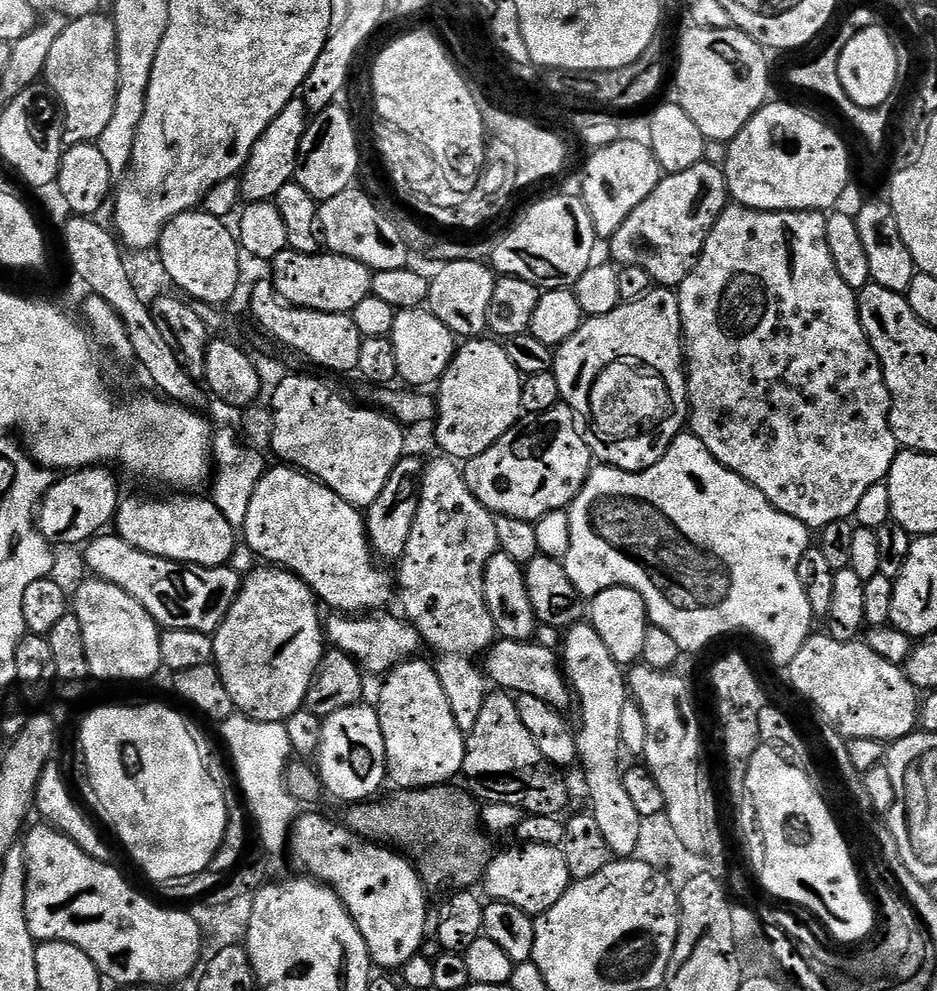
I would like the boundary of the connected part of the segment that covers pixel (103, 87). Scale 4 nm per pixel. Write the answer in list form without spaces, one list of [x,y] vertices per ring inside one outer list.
[[[104,15],[78,18],[68,23],[66,30],[62,30],[62,38],[54,42],[46,62],[44,76],[64,107],[62,140],[68,146],[99,141],[102,130],[110,123],[110,114],[114,114],[118,90],[116,26],[111,15]]]

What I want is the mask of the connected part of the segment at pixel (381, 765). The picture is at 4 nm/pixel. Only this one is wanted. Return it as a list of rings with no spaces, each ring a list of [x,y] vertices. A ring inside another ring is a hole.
[[[357,703],[346,709],[325,717],[322,722],[320,746],[318,751],[318,773],[329,797],[337,796],[345,802],[371,801],[383,784],[386,784],[388,774],[388,759],[386,758],[386,742],[382,738],[382,726],[375,707],[363,708],[363,703]]]

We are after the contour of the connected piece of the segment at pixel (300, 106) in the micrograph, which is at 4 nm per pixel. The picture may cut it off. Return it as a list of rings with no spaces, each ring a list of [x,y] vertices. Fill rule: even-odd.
[[[297,98],[284,107],[282,114],[278,114],[278,118],[274,118],[274,122],[270,122],[270,126],[266,126],[262,138],[258,138],[258,142],[250,154],[248,165],[244,167],[240,180],[240,194],[245,201],[271,201],[282,186],[286,186],[294,180],[296,166],[300,163],[302,138],[309,123],[309,110],[303,99]]]

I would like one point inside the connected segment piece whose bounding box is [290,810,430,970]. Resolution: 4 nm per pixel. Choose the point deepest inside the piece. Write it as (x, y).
(382, 890)

